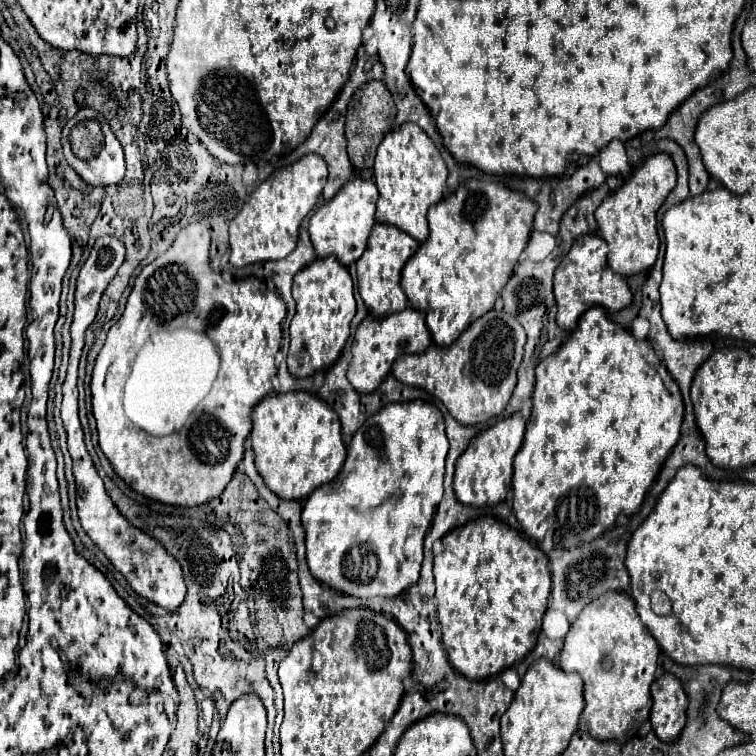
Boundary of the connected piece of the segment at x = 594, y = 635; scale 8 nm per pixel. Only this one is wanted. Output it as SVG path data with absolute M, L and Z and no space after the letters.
M605 592L591 600L565 636L561 670L577 672L585 684L583 720L595 740L633 738L651 712L651 684L655 680L659 646L647 632L627 592Z

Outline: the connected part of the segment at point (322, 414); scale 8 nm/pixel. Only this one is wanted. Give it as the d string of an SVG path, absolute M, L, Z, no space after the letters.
M309 392L269 394L265 400L261 400L253 410L251 440L259 476L273 494L285 500L305 500L315 488L329 484L339 474L345 462L345 444L341 440L341 424L337 412Z

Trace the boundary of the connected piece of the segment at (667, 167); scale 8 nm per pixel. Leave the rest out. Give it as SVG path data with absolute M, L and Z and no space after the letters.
M663 152L653 154L645 158L635 168L633 176L595 210L599 236L609 244L609 266L621 276L645 272L655 264L659 252L657 210L675 188L675 178L675 164L671 156L665 156Z

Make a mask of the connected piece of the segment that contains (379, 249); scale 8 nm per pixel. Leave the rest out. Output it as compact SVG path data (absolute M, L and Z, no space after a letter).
M375 224L367 250L357 260L357 278L359 278L359 294L373 316L389 316L407 308L407 298L403 288L399 286L401 270L405 262L415 254L419 248L417 240L411 238L407 232L391 226L391 224Z

